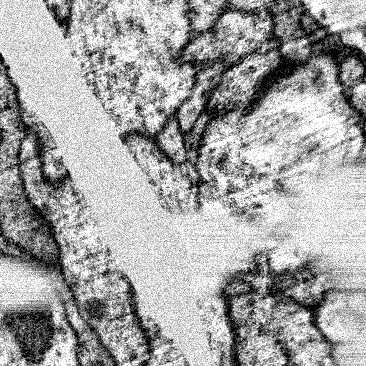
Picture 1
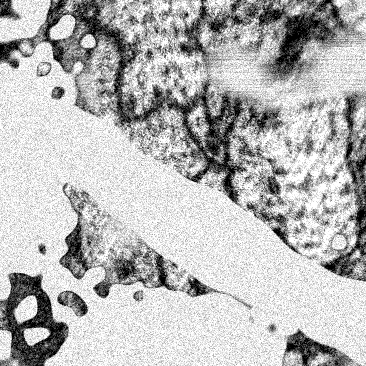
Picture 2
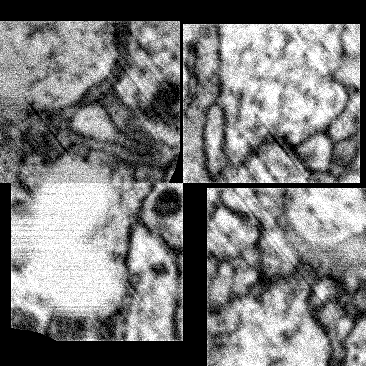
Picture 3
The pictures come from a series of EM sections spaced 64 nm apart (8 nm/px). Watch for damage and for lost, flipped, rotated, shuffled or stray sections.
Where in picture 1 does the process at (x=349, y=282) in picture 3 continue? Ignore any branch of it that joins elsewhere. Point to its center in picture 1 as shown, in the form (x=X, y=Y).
(x=356, y=39)

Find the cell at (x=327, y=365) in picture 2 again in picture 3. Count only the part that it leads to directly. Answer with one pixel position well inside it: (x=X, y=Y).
(x=117, y=180)

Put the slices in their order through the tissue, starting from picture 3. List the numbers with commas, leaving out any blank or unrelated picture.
3, 1, 2

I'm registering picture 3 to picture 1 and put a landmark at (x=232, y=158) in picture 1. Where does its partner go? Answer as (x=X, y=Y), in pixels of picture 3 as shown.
(x=233, y=334)

